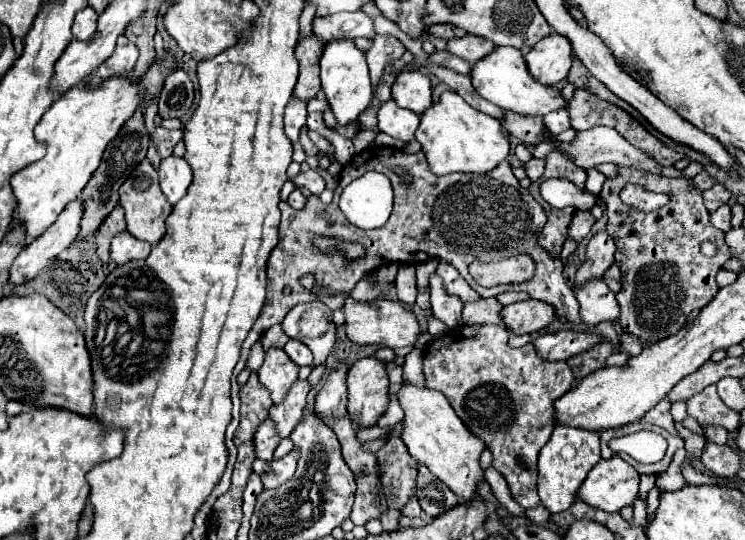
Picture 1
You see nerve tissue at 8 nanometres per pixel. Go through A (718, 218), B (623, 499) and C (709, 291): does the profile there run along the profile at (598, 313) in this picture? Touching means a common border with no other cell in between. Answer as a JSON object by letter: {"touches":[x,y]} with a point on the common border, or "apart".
{"A":"apart","B":"apart","C":{"touches":[618,305]}}

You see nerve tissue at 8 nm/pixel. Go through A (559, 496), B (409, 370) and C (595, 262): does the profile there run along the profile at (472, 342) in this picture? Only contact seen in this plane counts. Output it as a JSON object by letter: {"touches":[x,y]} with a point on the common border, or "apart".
{"A":{"touches":[537,464]},"B":{"touches":[422,368]},"C":"apart"}

